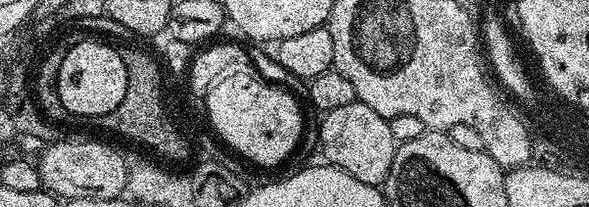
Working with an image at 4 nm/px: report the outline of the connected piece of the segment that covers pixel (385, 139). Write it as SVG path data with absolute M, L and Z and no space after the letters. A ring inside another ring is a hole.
M362 102L341 105L339 109L323 112L320 123L320 151L331 166L350 173L350 177L358 177L358 181L366 181L366 185L380 187L390 173L390 165L394 165L394 153L397 144L390 134L388 120L383 119L370 105Z

